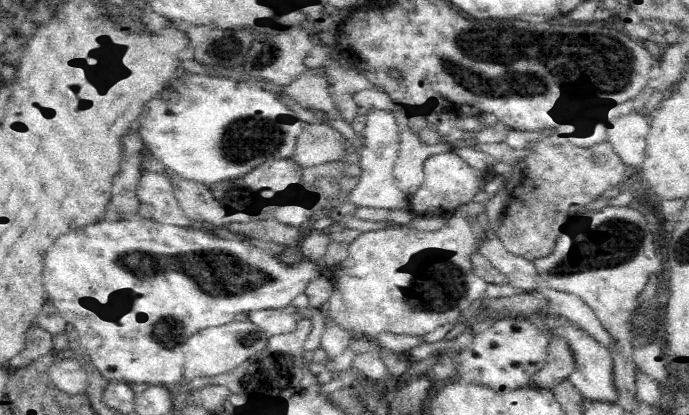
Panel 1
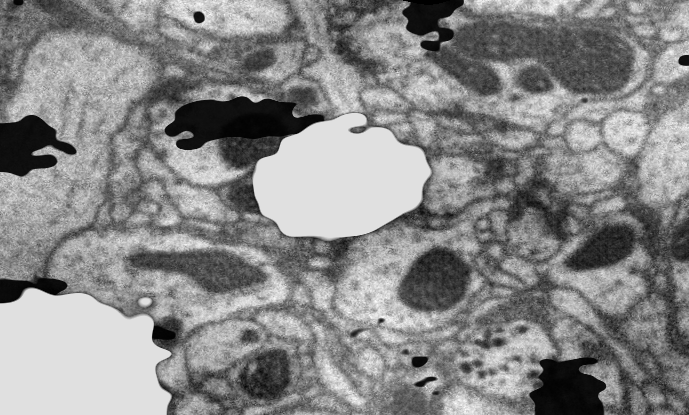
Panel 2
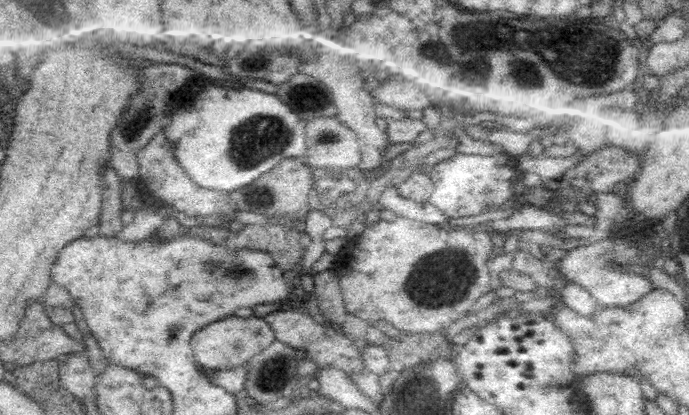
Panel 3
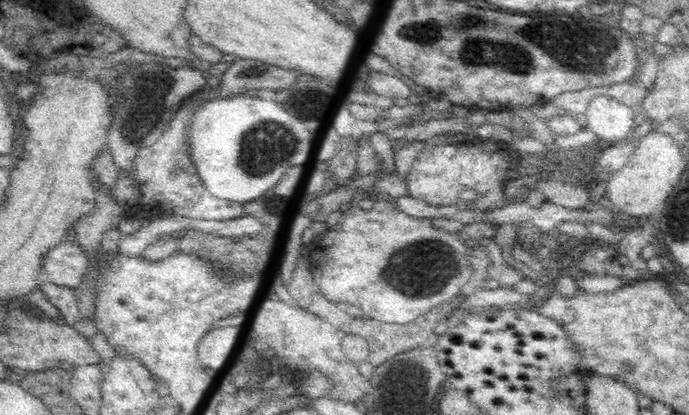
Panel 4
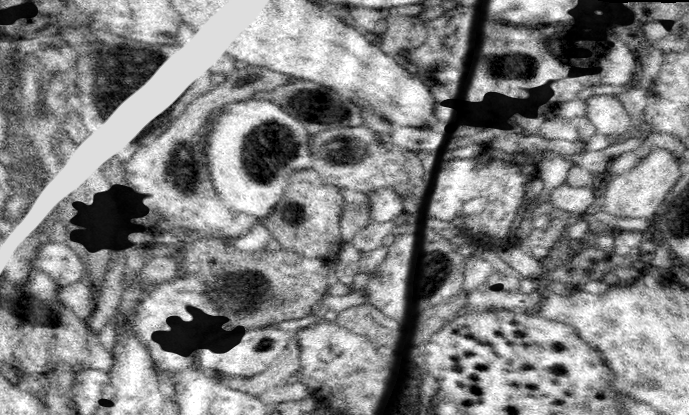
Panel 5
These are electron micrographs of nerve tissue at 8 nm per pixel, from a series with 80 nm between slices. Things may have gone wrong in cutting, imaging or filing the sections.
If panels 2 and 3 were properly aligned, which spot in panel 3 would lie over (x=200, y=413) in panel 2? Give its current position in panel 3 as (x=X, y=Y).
(x=207, y=414)

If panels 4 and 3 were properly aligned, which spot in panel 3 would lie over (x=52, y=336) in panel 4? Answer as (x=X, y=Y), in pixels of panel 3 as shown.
(x=46, y=330)

